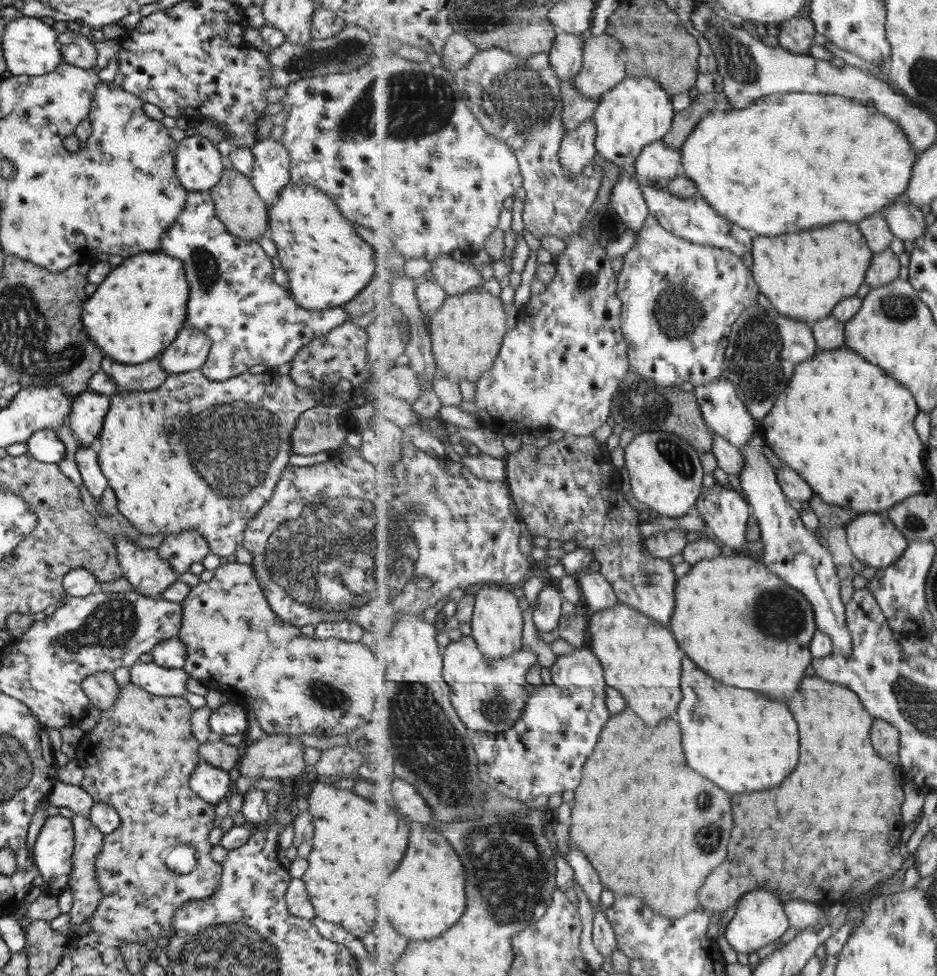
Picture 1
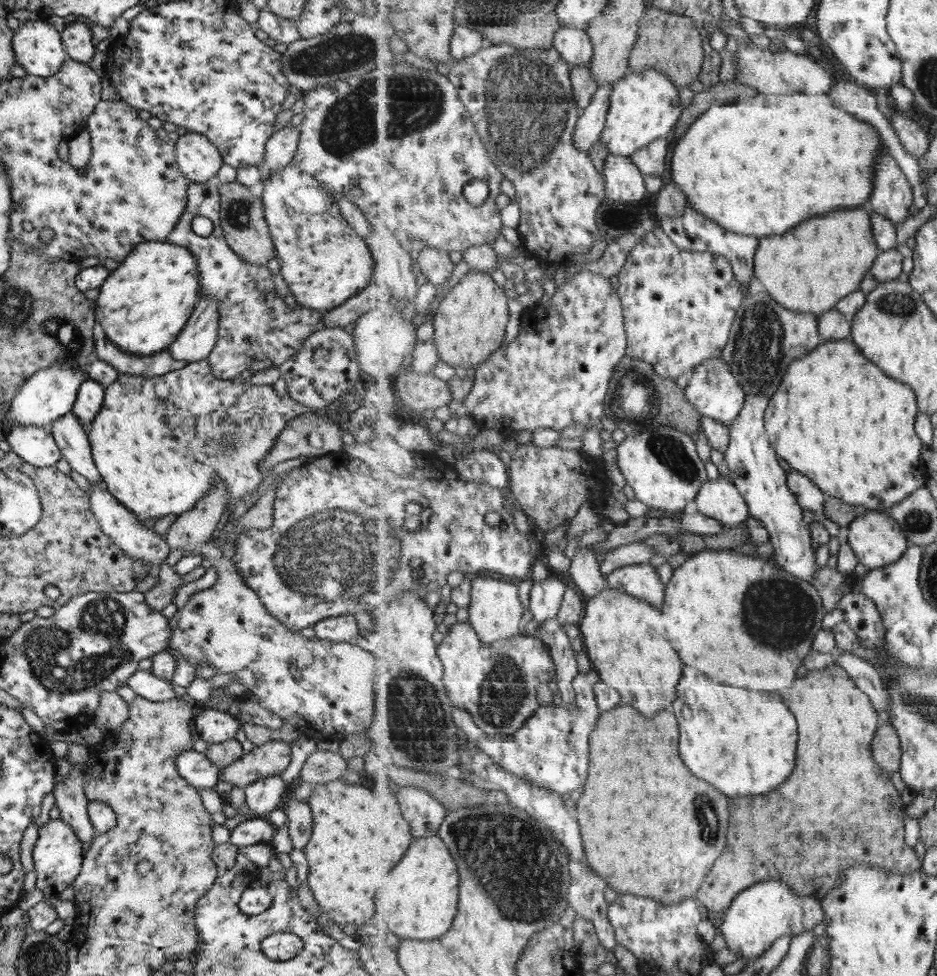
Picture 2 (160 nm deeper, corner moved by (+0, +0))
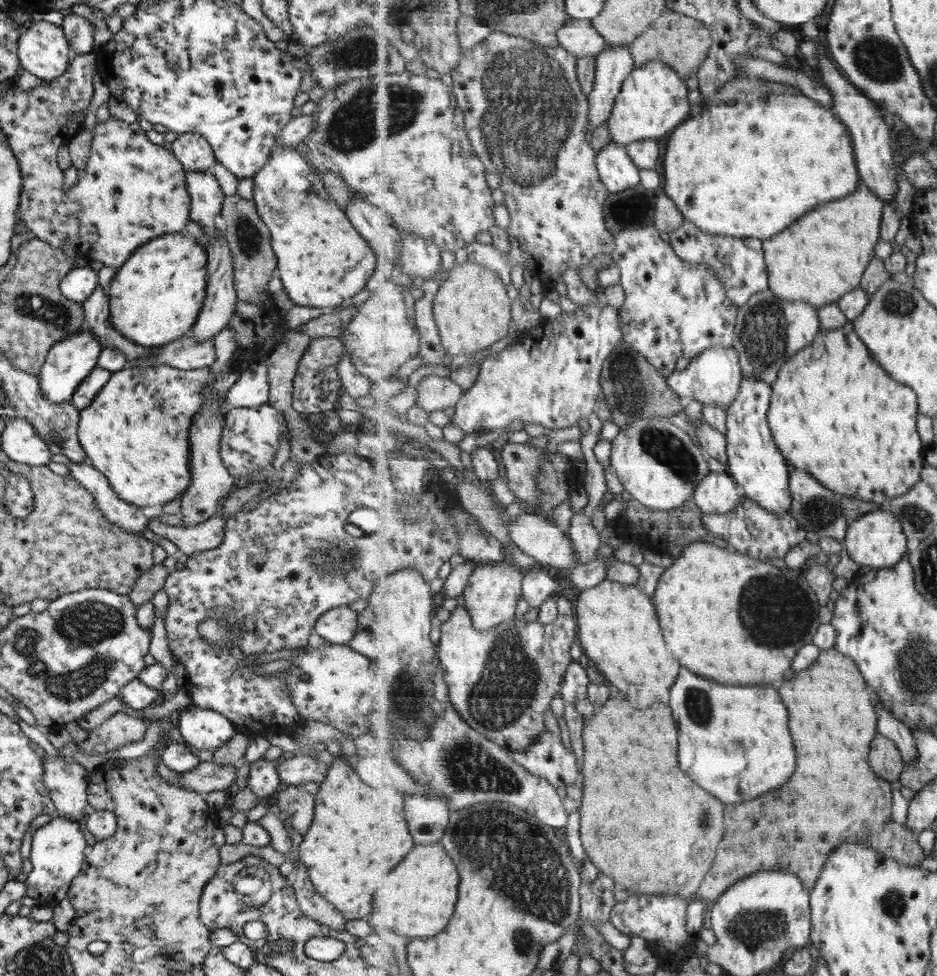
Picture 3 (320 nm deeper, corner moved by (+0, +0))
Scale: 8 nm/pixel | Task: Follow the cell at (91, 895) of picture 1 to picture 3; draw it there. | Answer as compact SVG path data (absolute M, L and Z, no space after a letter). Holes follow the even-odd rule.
M48 757L42 760L42 780L53 803L55 816L78 821L87 808L87 775L89 773L72 760Z

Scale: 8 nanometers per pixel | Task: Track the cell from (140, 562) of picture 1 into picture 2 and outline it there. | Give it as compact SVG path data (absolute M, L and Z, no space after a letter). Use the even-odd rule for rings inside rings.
M103 481L93 483L91 486L91 492L89 492L88 502L90 512L93 514L97 525L107 538L109 538L111 544L115 544L123 554L133 557L134 559L143 561L143 564L149 566L147 574L157 575L157 570L162 560L169 554L169 546L163 539L163 536L155 534L152 528L147 528L137 520L138 518L131 514L129 510L123 508L121 504L114 500L111 493L106 489L106 484Z

